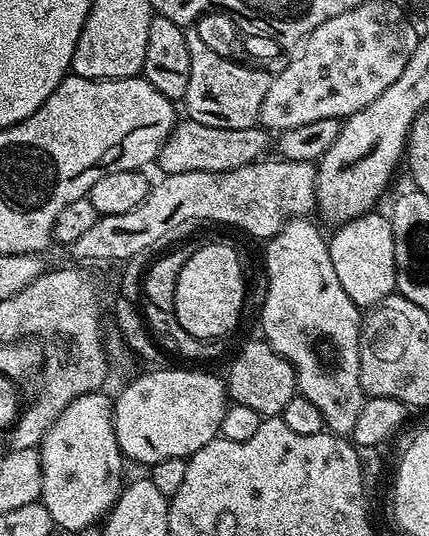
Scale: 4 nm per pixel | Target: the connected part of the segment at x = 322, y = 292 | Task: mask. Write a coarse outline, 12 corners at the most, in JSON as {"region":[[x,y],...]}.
{"region":[[309,218],[265,244],[263,339],[334,436],[367,399],[362,309]]}

